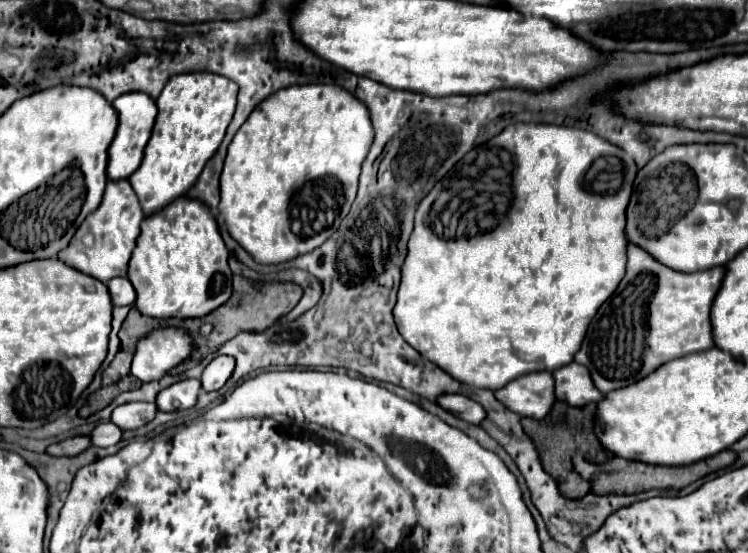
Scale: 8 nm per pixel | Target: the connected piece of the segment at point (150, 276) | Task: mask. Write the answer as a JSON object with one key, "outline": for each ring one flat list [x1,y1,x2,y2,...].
{"outline":[[180,196,168,208,142,220,128,268,128,280,138,294,136,308,154,318,200,318,210,314,232,294,228,256,210,208,200,200]]}

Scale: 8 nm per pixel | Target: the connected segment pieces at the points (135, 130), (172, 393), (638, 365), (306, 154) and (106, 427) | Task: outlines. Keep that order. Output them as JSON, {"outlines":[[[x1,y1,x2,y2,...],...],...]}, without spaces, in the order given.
{"outlines":[[[128,92,124,96,118,96,112,106,118,112,118,132,116,138,108,150,108,178,110,180,124,180,128,176,134,174,134,170,140,166,142,156,144,156,144,148,146,142,150,138,152,126,154,126,154,118,156,118,156,104,150,96,146,96,144,92]],[[182,380,182,382,176,382,176,384,164,388,158,394,156,404,164,412,192,408,196,404,196,396,200,392,200,386,202,386,200,380]],[[628,244,626,276,622,278,616,294,600,306,598,314,594,316,594,320,588,328,584,344,578,350,574,360,578,364,584,364,590,370,596,388,602,394,608,394,612,390,624,388,628,384,634,384,634,382,646,378,656,368,660,368,662,364,666,364,674,358,714,348,710,308,720,290,724,272,726,272,724,266,710,268,704,272,694,272,694,274,678,272,678,270,672,270,672,268,660,264,658,260,654,260,644,248,640,248,636,244]],[[330,84,288,86,288,88,282,88,280,92,274,92,266,100,262,100,262,104,258,104,252,110,248,120,236,132,236,136,234,136,230,148,228,148,228,156,224,160,224,170,222,170,222,176,220,176,220,210,222,210,222,218,224,218,232,238,236,242,240,242,252,254,252,258,256,262,260,262,260,264,286,262,286,260,292,260,294,256,302,256,306,252,312,252,314,248,324,244,338,230,340,222,350,212,350,206,352,206,352,202,356,198,360,168,362,168,364,158,368,156,372,140,374,140,374,128,372,128,370,112,368,112,366,104,362,100,358,100,356,96,352,96,348,90,340,88,340,86,330,86]],[[104,422,104,424,98,424,94,428,94,432,92,432,90,438,92,438,94,446,100,446,100,448,114,446,122,438,122,428,118,428,114,422]]]}

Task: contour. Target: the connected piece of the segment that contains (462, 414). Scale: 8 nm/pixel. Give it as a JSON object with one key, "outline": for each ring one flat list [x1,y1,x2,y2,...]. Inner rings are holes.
{"outline":[[462,394,440,396,438,404,442,404,442,408,446,408,452,414,458,414,458,418,462,418,464,422,470,422,470,424,480,424,486,418,484,408,478,402,470,400,468,396,462,396]]}

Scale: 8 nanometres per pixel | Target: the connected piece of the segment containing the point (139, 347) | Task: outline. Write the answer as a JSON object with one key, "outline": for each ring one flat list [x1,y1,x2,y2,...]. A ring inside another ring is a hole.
{"outline":[[158,328,136,344,132,374,142,382,160,380,168,370,182,364,192,352,192,336,186,328]]}

